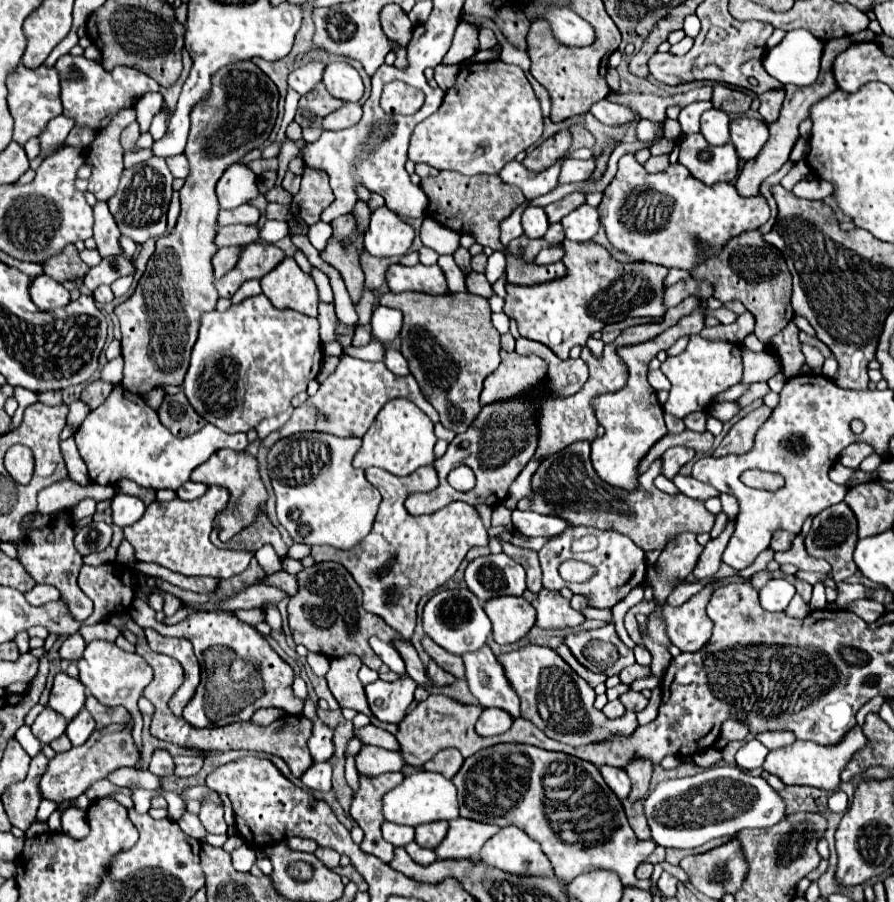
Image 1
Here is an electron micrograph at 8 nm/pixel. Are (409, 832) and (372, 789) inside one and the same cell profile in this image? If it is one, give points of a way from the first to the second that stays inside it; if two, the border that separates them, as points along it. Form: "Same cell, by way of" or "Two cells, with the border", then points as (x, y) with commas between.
Two cells, with the border (386, 820), (383, 823), (383, 826), (381, 827), (383, 839), (385, 839), (385, 841), (388, 841), (390, 844), (393, 844), (394, 848)

